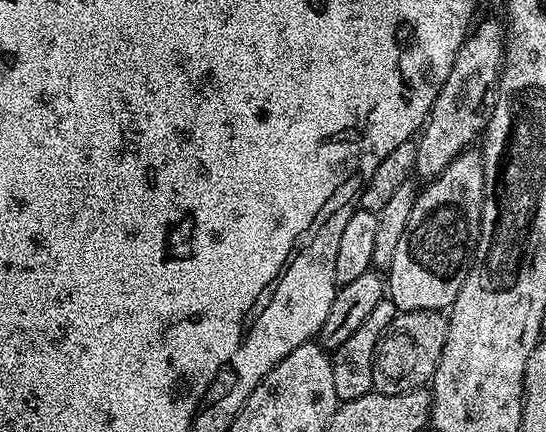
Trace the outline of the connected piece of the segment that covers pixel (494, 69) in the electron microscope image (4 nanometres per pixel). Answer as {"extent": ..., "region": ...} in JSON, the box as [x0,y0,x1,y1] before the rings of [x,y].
{"extent":[414,23,505,182],"region":[[[502,23],[483,24],[477,28],[457,50],[449,78],[445,78],[415,145],[414,175],[420,181],[426,182],[439,176],[441,170],[445,170],[453,158],[468,151],[474,145],[471,143],[474,140],[476,143],[487,128],[505,59],[505,28]]]}

